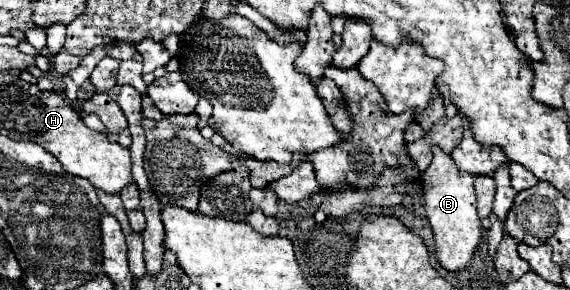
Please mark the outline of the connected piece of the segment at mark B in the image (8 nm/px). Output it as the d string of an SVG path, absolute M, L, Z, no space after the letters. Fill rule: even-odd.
M433 146L433 162L423 172L423 204L437 240L437 260L445 270L461 272L469 266L475 256L477 246L481 244L481 220L475 208L475 190L473 176L461 172L449 154L439 146Z

